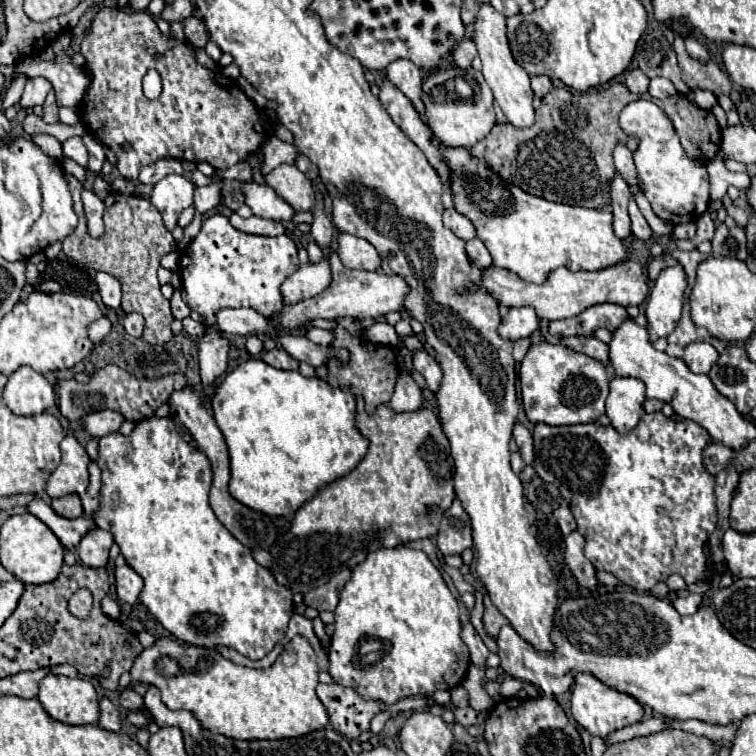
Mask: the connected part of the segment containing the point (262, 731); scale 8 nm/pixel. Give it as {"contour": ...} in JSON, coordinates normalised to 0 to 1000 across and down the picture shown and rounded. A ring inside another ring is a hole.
{"contour":[[[389,841],[373,857],[365,876],[349,886],[310,878],[307,873],[275,857],[262,857],[262,854],[243,857],[235,847],[212,844],[204,854],[190,857],[188,865],[180,870],[175,881],[175,899],[206,907],[214,915],[214,929],[225,939],[249,939],[267,955],[272,966],[296,971],[299,976],[312,976],[312,979],[394,976],[397,971],[423,966],[434,958],[434,942],[418,921],[418,907],[421,907],[418,862],[399,841]]]}

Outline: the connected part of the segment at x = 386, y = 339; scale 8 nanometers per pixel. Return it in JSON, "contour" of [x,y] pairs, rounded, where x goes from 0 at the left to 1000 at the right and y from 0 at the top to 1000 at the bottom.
{"contour":[[[497,426],[497,429],[487,431],[479,439],[479,447],[481,447],[481,452],[503,455],[503,458],[513,458],[513,455],[524,458],[526,455],[526,442],[513,426]]]}

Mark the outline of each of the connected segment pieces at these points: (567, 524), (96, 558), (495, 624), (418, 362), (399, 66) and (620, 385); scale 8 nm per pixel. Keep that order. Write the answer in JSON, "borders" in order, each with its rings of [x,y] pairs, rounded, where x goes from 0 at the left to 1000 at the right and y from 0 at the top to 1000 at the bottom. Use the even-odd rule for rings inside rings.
{"borders":[[[[746,664],[741,672],[735,672],[735,675],[733,675],[733,683],[735,683],[735,690],[746,710],[754,706],[754,704],[759,704],[759,701],[762,701],[759,683],[754,680],[754,672],[751,672],[751,667],[749,667],[749,664]]],[[[124,698],[103,720],[103,735],[119,751],[138,751],[143,746],[143,730],[148,717],[151,714],[146,704]]],[[[643,788],[640,791],[640,833],[643,833],[643,839],[651,844],[659,844],[661,828],[669,828],[669,825],[672,825],[672,820],[656,807],[656,802]]],[[[553,460],[548,466],[548,487],[563,500],[566,513],[571,519],[577,519],[582,511],[582,503],[585,503],[585,489],[582,489],[579,479],[566,466],[561,466],[561,460]]],[[[526,77],[524,82],[516,82],[511,90],[513,106],[534,122],[534,127],[548,138],[548,143],[556,148],[561,159],[561,138],[556,132],[558,127],[558,95],[550,85],[540,82],[537,77]]],[[[815,497],[807,505],[807,521],[802,526],[802,550],[817,571],[828,574],[852,548],[852,529],[852,508],[844,500]]]]}

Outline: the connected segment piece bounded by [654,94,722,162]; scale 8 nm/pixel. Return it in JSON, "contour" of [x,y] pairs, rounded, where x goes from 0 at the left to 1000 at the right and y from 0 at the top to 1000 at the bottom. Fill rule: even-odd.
{"contour":[[[892,124],[878,132],[865,132],[886,156],[902,193],[913,209],[937,214],[952,196],[952,169],[939,146],[923,143],[905,124]]]}

